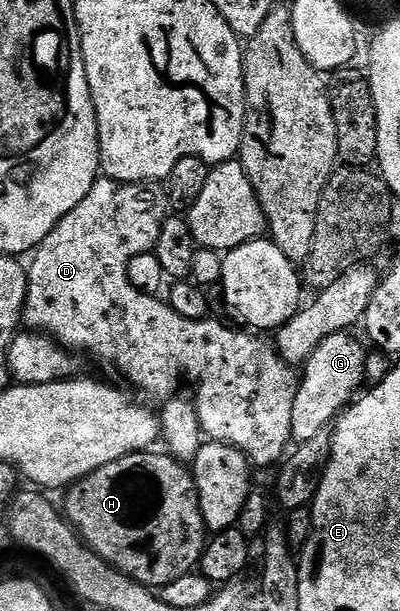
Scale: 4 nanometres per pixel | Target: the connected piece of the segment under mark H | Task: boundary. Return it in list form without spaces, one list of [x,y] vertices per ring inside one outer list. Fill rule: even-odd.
[[[155,452],[129,454],[115,463],[107,463],[107,467],[99,467],[99,471],[68,490],[63,513],[81,540],[108,565],[143,586],[164,587],[198,568],[207,530],[192,472],[164,452]]]

